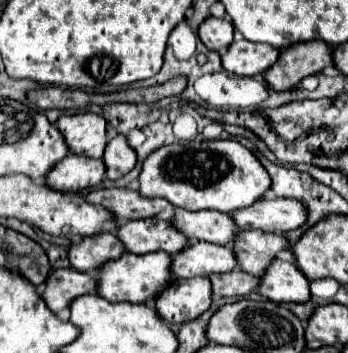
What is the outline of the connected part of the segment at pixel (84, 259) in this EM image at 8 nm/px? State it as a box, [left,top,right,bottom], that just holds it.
[69,234,127,272]

